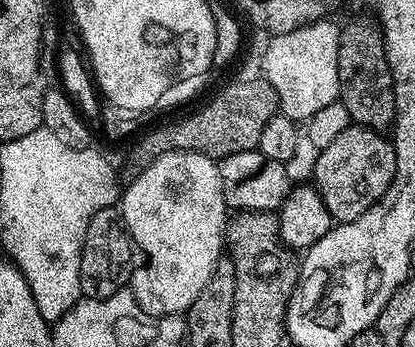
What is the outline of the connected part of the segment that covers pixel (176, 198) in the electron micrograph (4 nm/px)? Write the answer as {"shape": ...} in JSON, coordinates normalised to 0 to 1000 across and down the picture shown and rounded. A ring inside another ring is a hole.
{"shape":[[[400,438],[388,444],[366,467],[359,481],[345,487],[333,507],[313,522],[316,533],[299,539],[292,553],[292,608],[296,634],[306,643],[306,663],[316,671],[316,689],[340,723],[354,735],[354,764],[347,772],[328,769],[311,798],[313,839],[325,844],[325,865],[335,876],[340,893],[349,893],[364,911],[427,911],[448,902],[451,890],[465,882],[475,847],[484,847],[484,836],[494,836],[494,824],[506,807],[518,804],[528,761],[528,735],[542,726],[542,660],[552,631],[552,602],[542,582],[542,559],[533,536],[533,501],[528,499],[528,476],[511,452],[494,444],[475,444],[472,438]]]}

